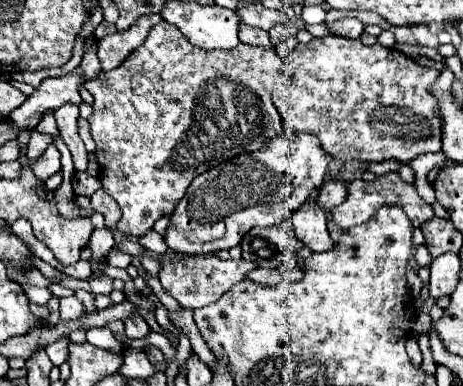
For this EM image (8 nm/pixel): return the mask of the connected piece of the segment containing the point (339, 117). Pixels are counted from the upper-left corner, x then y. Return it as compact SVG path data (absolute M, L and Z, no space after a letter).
M318 37L306 45L298 45L288 59L274 89L274 105L278 107L288 129L298 133L312 133L320 139L324 151L334 159L378 163L384 159L398 159L402 163L416 155L440 151L442 147L442 119L438 119L436 99L430 95L430 83L440 71L424 67L396 49L386 49L380 43L370 47L360 39Z

